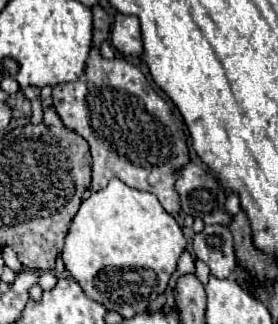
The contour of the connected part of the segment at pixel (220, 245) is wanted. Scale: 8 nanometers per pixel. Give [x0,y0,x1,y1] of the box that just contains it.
[193,225,235,279]

